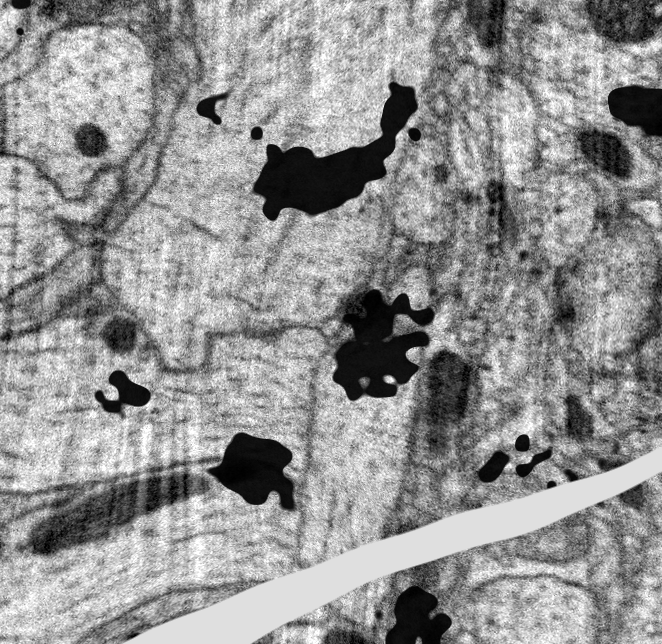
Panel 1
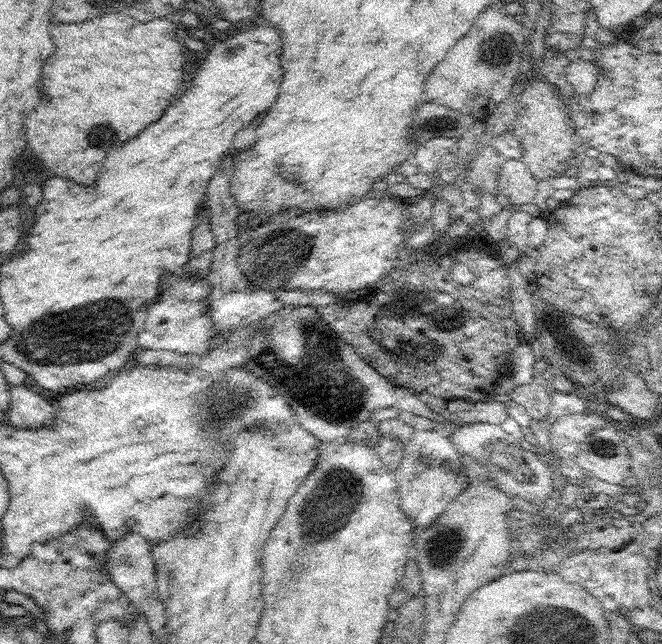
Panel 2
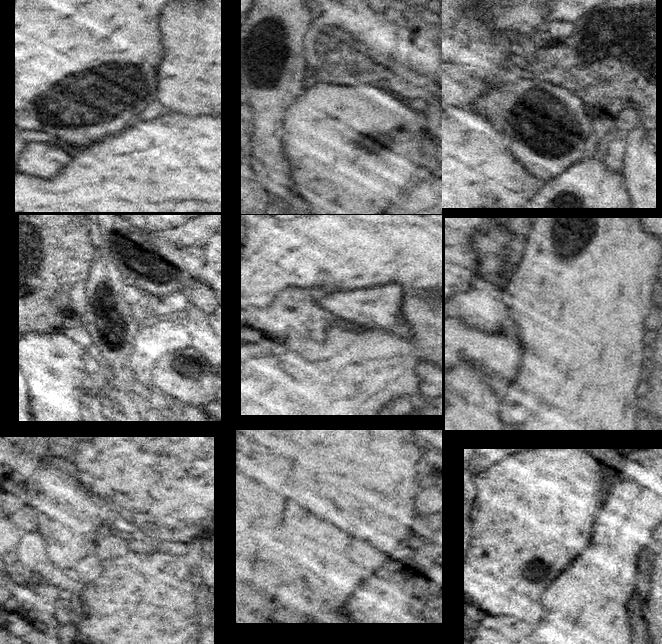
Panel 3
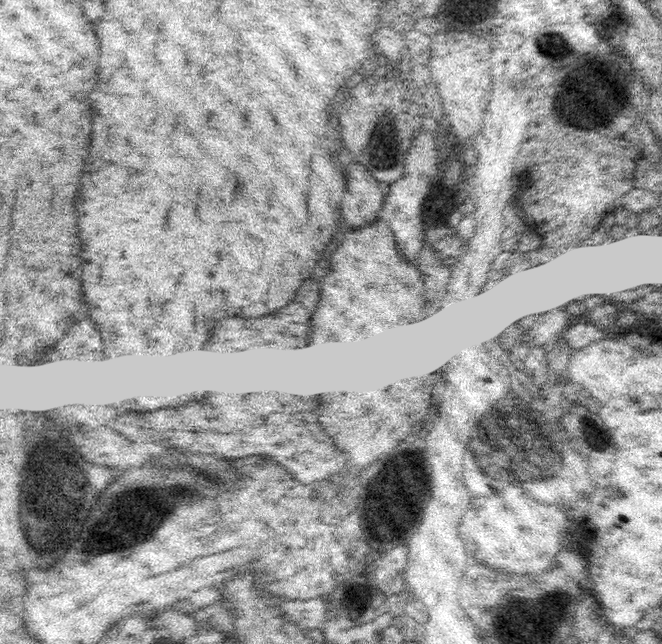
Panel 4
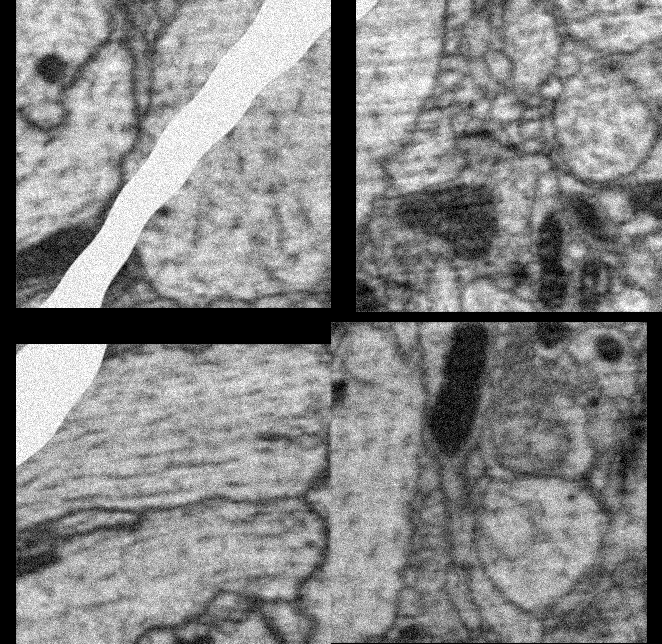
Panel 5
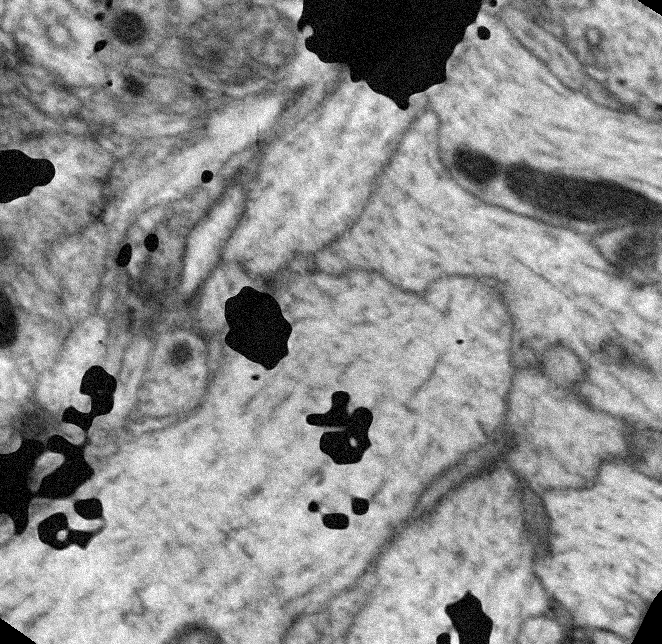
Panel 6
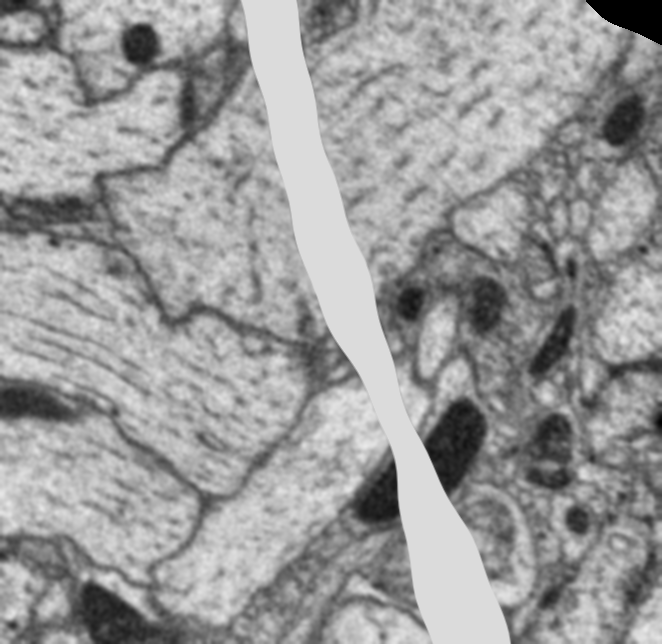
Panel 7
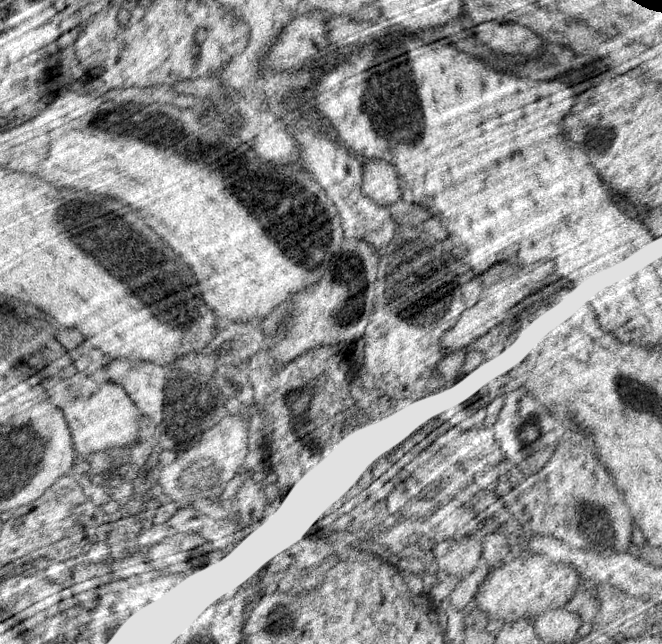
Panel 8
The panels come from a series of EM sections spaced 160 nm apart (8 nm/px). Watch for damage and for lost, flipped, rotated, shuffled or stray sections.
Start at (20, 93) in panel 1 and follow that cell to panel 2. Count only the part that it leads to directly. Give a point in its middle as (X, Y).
(112, 80)

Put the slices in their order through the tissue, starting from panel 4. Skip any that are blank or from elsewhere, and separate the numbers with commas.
4, 6, 1, 7, 5, 3, 2, 8

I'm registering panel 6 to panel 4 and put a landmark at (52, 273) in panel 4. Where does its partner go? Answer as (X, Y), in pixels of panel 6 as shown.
(534, 388)

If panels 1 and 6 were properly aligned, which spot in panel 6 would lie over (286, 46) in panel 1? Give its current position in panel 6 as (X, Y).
(199, 563)

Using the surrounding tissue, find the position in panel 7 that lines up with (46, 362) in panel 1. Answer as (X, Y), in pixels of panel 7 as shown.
(21, 259)

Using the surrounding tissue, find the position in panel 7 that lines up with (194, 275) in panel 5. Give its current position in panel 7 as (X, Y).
(185, 256)

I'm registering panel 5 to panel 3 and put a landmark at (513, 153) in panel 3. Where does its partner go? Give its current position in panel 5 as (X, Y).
(316, 370)

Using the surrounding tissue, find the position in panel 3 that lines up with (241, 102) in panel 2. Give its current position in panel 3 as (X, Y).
(659, 507)

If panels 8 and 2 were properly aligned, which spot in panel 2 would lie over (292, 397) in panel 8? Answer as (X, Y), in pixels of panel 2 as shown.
(407, 369)

